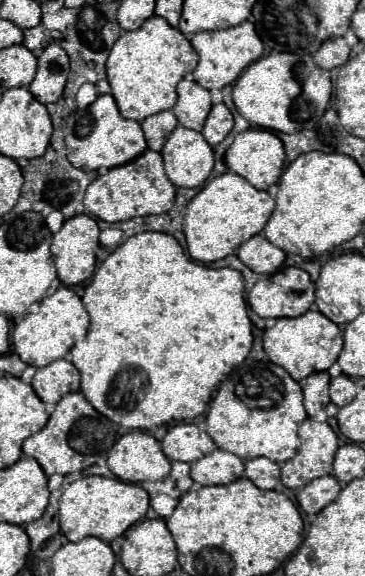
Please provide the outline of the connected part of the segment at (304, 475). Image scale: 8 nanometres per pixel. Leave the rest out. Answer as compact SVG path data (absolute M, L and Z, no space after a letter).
M305 418L299 426L301 446L297 454L285 462L281 462L281 482L299 490L313 478L331 474L331 462L337 452L335 432L327 422Z

